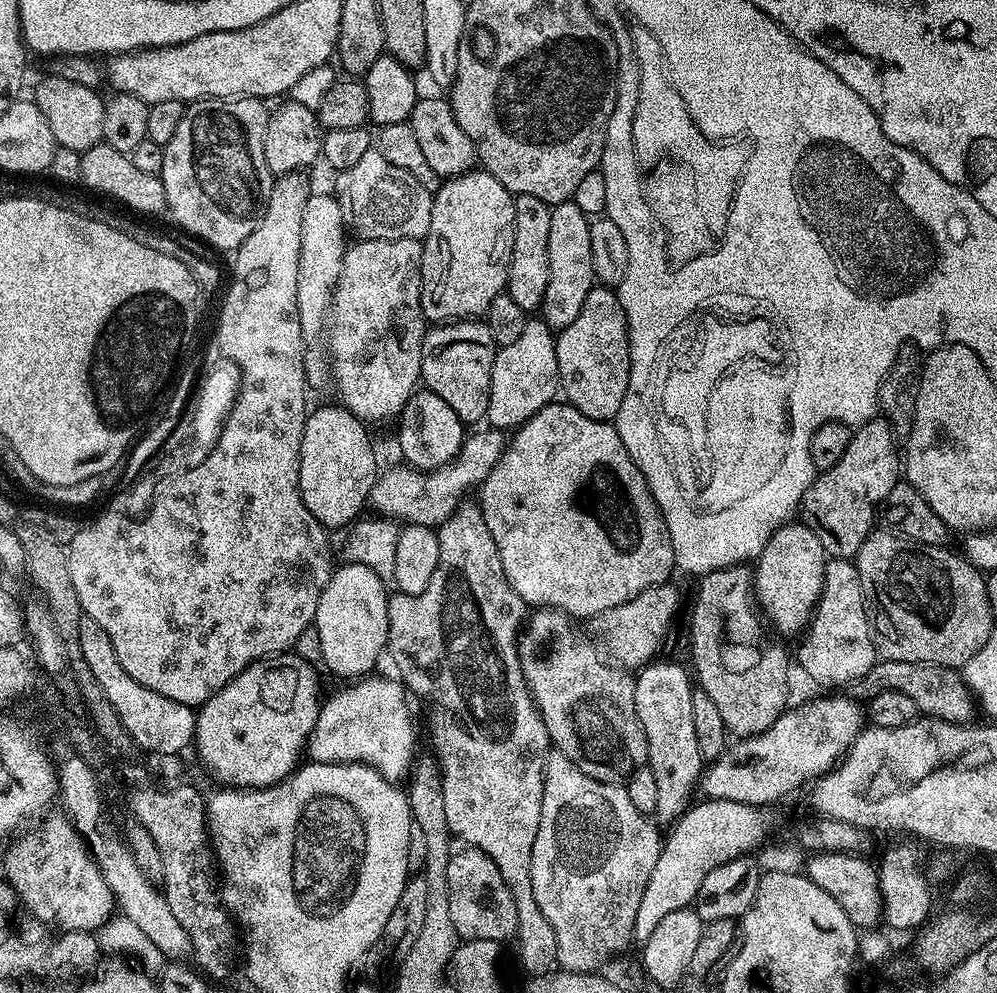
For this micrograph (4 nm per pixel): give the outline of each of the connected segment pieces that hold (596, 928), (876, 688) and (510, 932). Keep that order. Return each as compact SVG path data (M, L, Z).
M555 750L549 751L544 758L544 785L542 786L542 814L538 822L538 838L534 838L532 847L532 885L534 886L534 898L538 898L538 906L542 906L542 914L554 926L554 938L556 939L556 964L565 972L595 972L603 969L603 964L611 958L615 952L620 952L628 944L628 939L633 939L636 931L636 919L638 918L638 906L642 902L642 894L646 890L646 882L650 882L650 874L654 874L654 866L658 862L662 851L662 832L649 817L643 816L638 810L634 810L634 802L630 802L630 794L627 787L619 784L607 784L601 780L595 780L587 776L566 754Z
M881 659L854 686L857 697L869 700L876 697L882 690L897 690L909 695L918 706L921 715L929 719L948 721L951 724L967 725L976 711L976 700L966 685L963 675L957 670L940 667L937 664L898 662L897 660Z
M460 846L453 851L450 862L446 866L446 886L450 894L450 922L454 922L454 930L461 941L465 940L499 940L515 937L516 911L514 898L510 894L510 886L506 886L506 878L498 874L498 866L480 848Z

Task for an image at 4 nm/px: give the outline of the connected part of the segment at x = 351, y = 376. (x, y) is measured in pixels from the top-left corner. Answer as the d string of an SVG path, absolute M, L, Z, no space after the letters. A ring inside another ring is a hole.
M402 238L401 240L360 240L356 245L349 247L344 254L342 270L332 294L330 305L330 318L332 314L332 325L328 328L328 356L332 359L332 380L336 383L336 392L339 403L350 409L356 417L365 422L371 420L388 420L399 417L400 411L406 406L413 392L417 391L420 379L420 363L422 362L422 342L426 331L426 321L422 302L420 301L420 263L424 245L419 240Z

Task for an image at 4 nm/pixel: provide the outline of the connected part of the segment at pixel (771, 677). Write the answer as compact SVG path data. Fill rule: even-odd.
M733 566L701 575L696 605L692 608L692 664L696 667L695 683L699 691L710 694L715 708L722 714L722 722L736 738L762 734L767 728L774 726L774 722L790 704L788 656L780 645L767 640L760 629L760 622L756 618L758 614L751 598L750 572L746 569L744 566Z

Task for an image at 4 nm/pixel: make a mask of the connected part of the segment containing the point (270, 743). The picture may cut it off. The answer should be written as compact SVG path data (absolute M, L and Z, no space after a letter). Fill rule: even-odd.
M295 654L265 656L199 705L194 749L214 779L232 790L251 790L279 784L296 771L320 713L316 671Z

